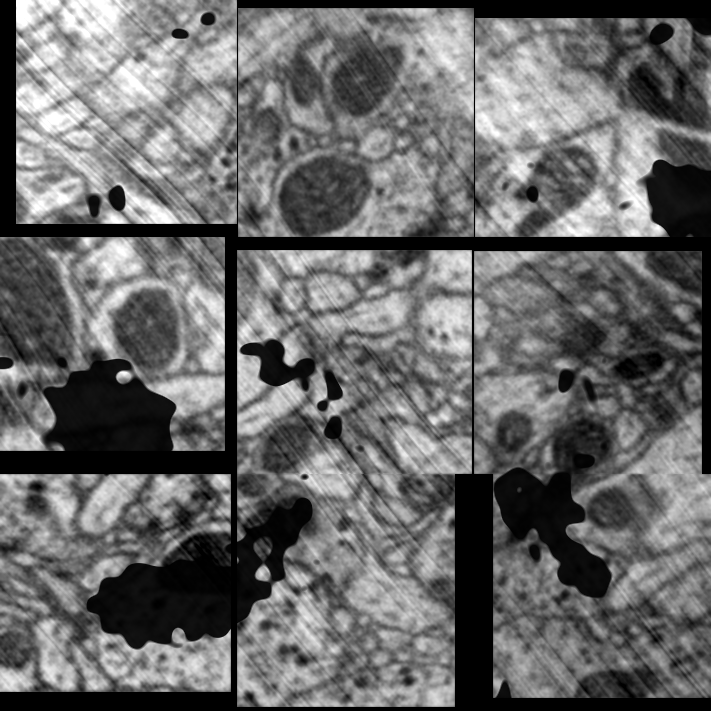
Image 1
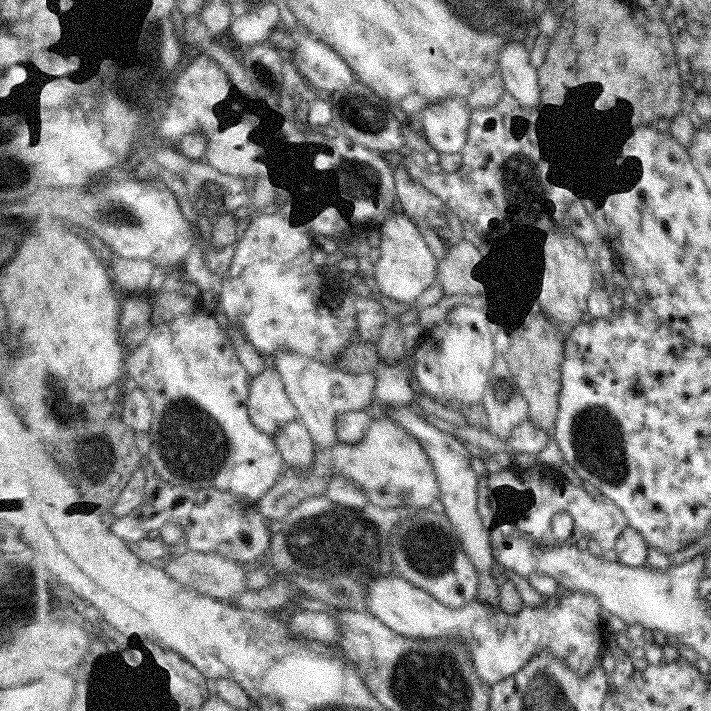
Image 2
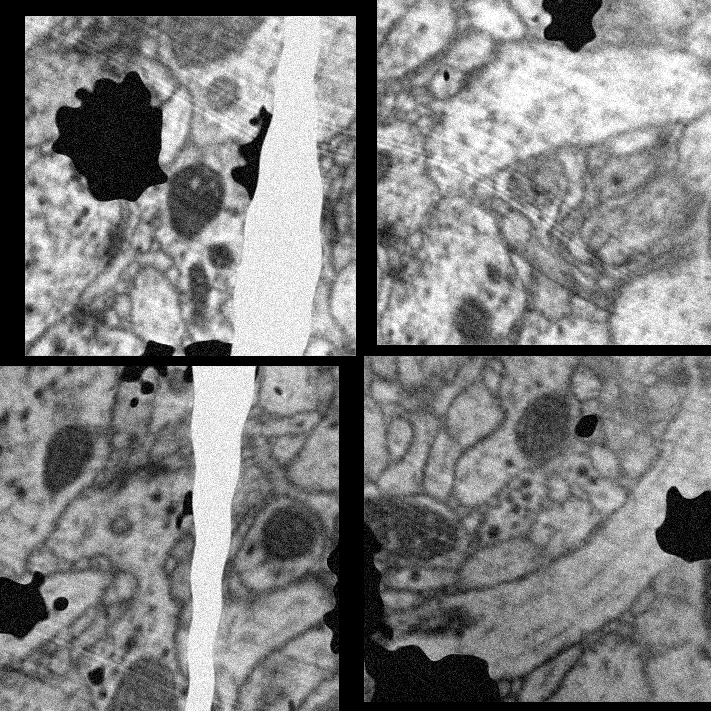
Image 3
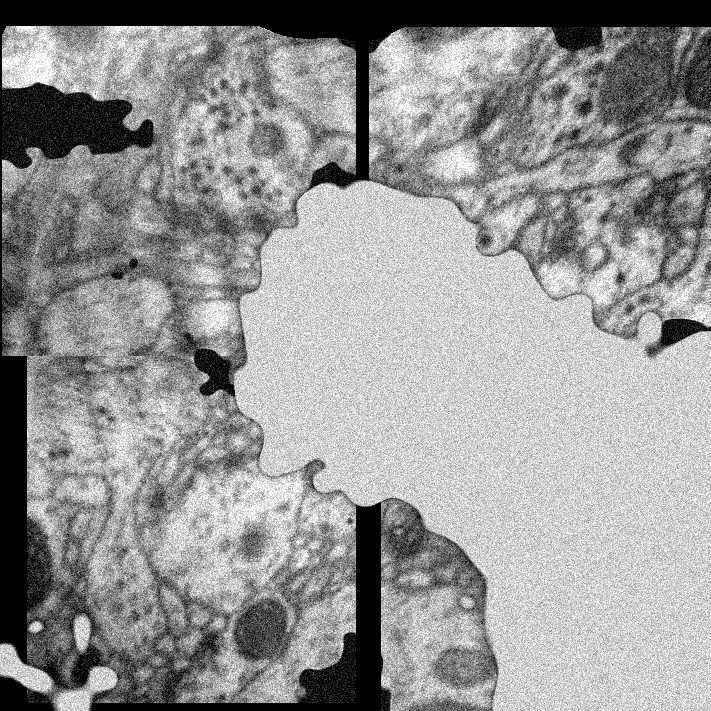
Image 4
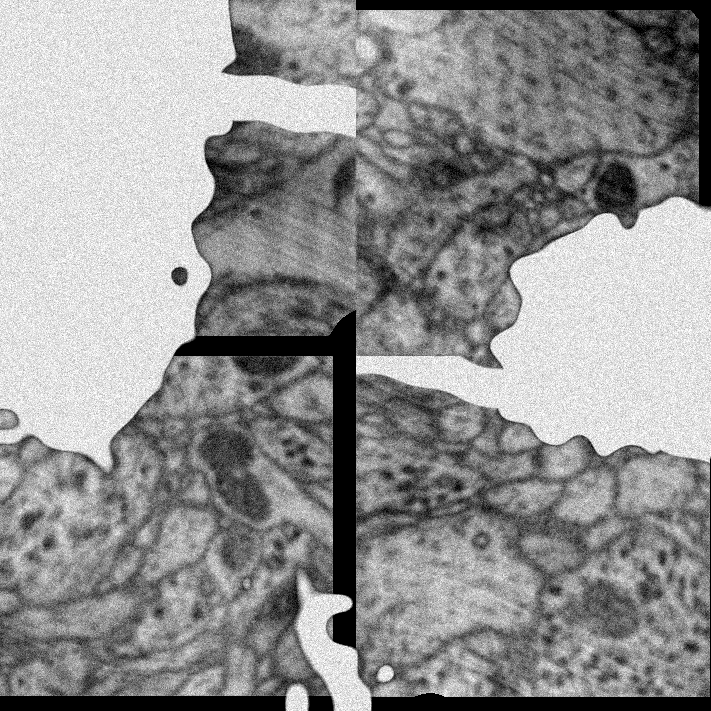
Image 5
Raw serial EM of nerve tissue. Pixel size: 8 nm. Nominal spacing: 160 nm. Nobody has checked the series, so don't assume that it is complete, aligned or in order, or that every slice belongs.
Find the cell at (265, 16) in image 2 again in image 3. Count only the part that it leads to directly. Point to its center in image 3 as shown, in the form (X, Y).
(490, 16)

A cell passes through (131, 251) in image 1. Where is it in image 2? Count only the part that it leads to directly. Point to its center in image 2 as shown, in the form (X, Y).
(498, 646)

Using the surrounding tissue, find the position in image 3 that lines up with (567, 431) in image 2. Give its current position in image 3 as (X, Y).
(102, 436)

